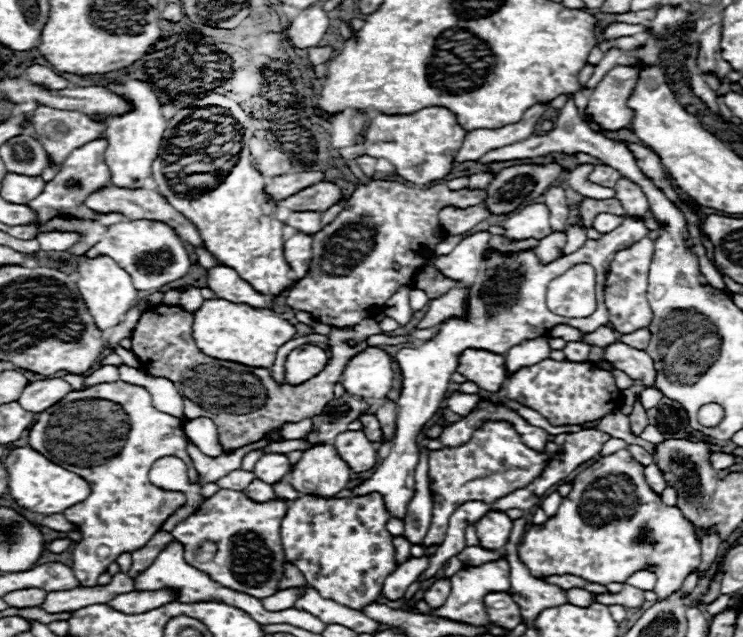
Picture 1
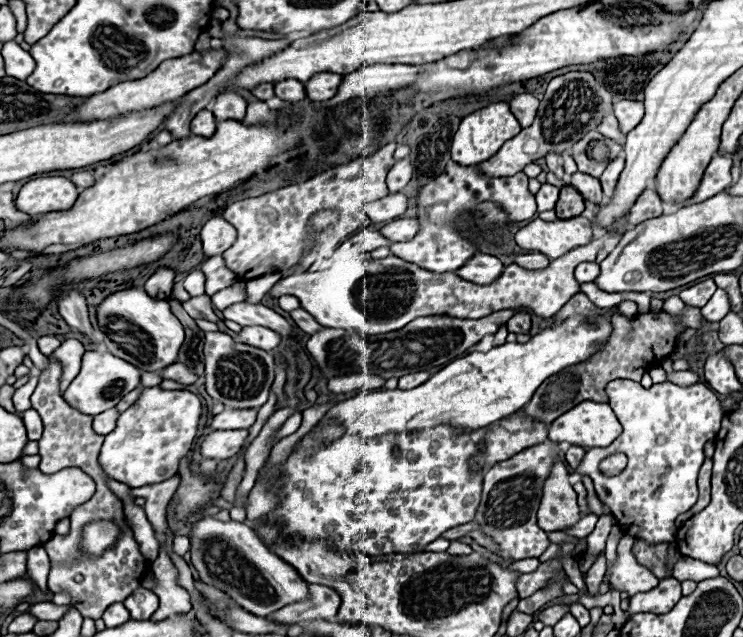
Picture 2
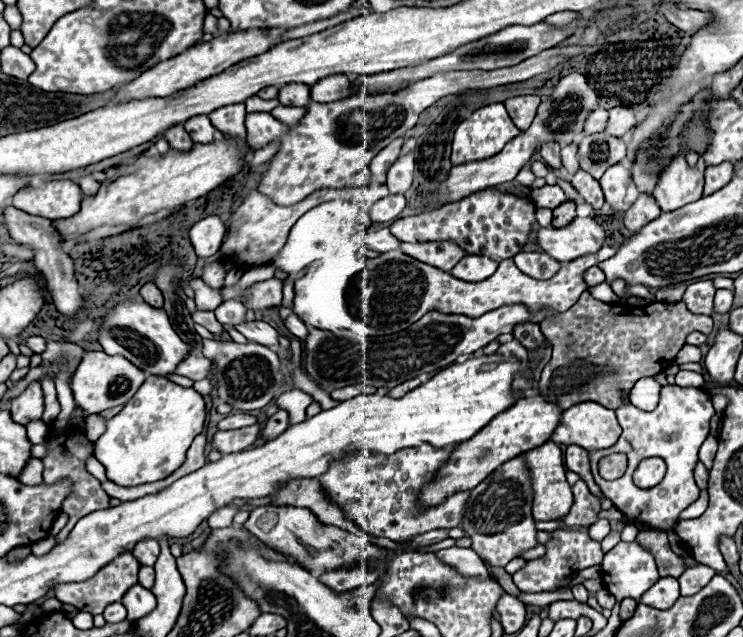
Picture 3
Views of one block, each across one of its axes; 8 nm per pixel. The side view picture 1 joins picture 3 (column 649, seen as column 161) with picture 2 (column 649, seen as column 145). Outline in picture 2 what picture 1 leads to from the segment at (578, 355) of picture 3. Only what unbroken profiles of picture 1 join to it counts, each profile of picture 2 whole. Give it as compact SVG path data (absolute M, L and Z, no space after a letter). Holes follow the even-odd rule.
M652 312L648 314L638 314L634 322L628 322L622 314L616 314L612 318L614 332L612 340L604 344L604 348L592 356L592 360L586 360L584 364L576 364L572 368L564 368L562 372L552 374L544 384L536 390L532 400L524 406L524 414L550 426L552 420L580 404L582 400L598 400L598 402L608 402L608 396L604 392L606 384L616 380L616 378L626 378L626 380L640 380L644 372L650 368L658 366L662 358L666 358L674 346L676 346L676 334L678 334L678 324L670 314L660 314L660 318L654 318Z

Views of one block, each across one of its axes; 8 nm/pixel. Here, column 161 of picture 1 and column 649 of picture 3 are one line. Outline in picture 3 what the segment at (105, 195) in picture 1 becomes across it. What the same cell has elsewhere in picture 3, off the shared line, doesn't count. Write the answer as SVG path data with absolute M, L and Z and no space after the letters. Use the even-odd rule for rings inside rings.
M640 194L638 200L626 210L624 214L624 224L628 230L636 230L642 228L644 224L648 224L648 220L654 220L656 216L660 216L660 206L656 204L652 194Z

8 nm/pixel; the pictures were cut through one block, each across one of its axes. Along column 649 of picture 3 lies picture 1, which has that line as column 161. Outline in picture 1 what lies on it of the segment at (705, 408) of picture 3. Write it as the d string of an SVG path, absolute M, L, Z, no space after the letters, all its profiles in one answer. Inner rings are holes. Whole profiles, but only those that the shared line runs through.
M104 382L90 386L80 392L70 392L64 396L58 404L50 406L46 412L40 412L38 420L32 424L28 442L32 450L38 450L42 456L46 456L50 462L82 476L90 484L90 500L84 500L82 504L76 504L74 508L68 508L64 518L82 530L82 542L74 548L74 576L78 576L78 582L82 586L96 586L98 576L106 572L110 562L116 562L116 558L122 552L132 552L134 548L142 548L166 522L170 514L174 514L182 504L186 502L184 492L170 492L152 486L148 480L148 472L152 464L162 456L176 456L188 466L188 482L194 484L198 478L198 472L194 470L194 464L186 452L186 434L182 430L182 424L178 418L160 412L152 406L152 396L146 388L126 384L126 382ZM102 410L100 426L96 418L88 418L90 412Z

